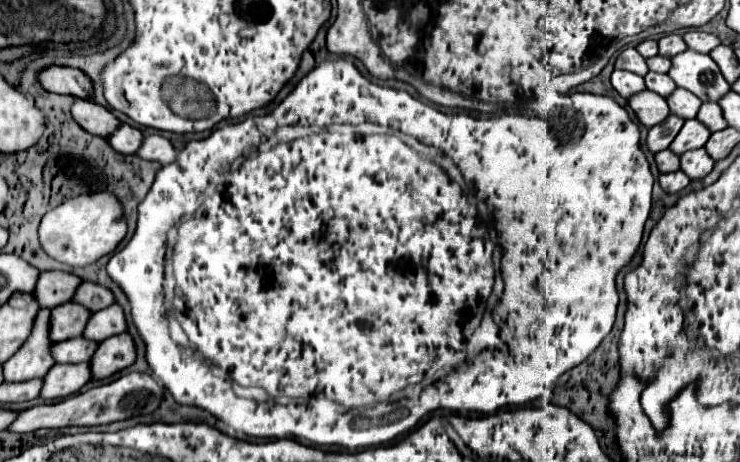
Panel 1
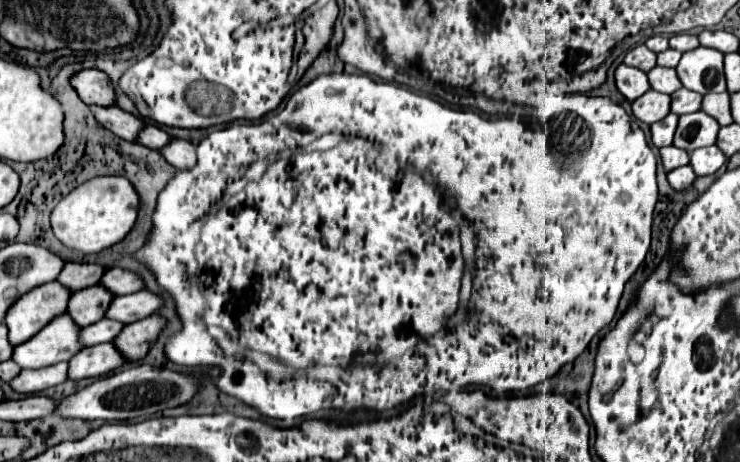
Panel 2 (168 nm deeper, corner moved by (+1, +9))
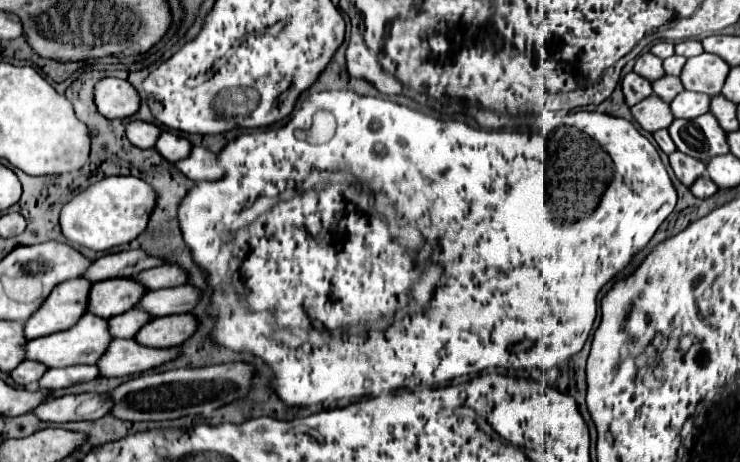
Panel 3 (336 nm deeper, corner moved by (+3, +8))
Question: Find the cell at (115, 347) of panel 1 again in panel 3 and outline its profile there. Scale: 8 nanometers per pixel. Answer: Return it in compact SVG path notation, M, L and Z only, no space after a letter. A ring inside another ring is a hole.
M193 313L155 317L135 335L135 341L149 347L177 347L185 343L197 331L197 327L199 321Z

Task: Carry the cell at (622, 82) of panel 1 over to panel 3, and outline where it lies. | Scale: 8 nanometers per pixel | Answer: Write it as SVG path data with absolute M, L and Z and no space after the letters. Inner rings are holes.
M629 73L629 75L625 75L625 79L623 79L623 93L625 93L627 105L633 107L635 103L639 103L639 101L643 101L645 97L653 95L651 81L643 79L643 77L637 75L637 73Z

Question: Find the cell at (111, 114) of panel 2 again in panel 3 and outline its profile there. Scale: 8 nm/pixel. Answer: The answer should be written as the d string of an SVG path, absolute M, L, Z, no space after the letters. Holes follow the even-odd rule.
M131 121L127 125L127 139L141 149L153 149L157 139L161 135L161 129L155 123L145 123L145 121Z

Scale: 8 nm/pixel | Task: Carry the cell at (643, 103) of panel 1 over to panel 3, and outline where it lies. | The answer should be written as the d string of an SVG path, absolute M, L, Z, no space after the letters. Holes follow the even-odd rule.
M651 95L643 99L641 103L631 107L631 113L635 121L649 133L655 133L659 129L667 129L673 123L673 113L665 101L661 101L657 95Z

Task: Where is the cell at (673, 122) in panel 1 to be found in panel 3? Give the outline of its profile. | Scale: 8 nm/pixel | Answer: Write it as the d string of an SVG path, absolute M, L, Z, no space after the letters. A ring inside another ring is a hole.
M661 129L661 131L657 131L657 133L653 133L653 137L655 137L655 141L657 141L657 145L667 153L667 155L671 155L673 151L675 151L675 143L671 141L671 137L669 137L669 133L667 133L667 129Z

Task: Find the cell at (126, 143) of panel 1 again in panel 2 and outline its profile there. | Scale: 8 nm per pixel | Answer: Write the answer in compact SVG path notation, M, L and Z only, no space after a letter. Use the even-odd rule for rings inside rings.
M145 124L145 126L139 130L135 142L139 142L141 146L147 146L147 148L159 150L159 146L165 146L165 144L167 144L167 138L169 138L169 134L163 132L159 126Z

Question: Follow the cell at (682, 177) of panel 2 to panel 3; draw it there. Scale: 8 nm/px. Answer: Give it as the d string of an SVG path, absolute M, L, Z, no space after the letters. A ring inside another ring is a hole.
M703 177L703 179L699 179L699 181L691 187L691 191L693 191L695 197L707 199L707 197L713 197L713 195L719 191L719 187L717 187L709 177Z

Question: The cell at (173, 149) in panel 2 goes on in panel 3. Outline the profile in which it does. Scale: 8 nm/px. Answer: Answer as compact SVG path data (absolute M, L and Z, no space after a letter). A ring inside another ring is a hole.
M193 147L189 159L175 165L191 181L219 181L225 175L225 171L217 165L217 155L205 147Z

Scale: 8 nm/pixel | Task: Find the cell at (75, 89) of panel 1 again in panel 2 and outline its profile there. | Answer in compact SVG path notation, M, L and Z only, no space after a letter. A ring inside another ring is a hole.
M83 68L69 78L71 86L85 104L109 106L113 104L113 86L105 72L97 68Z

